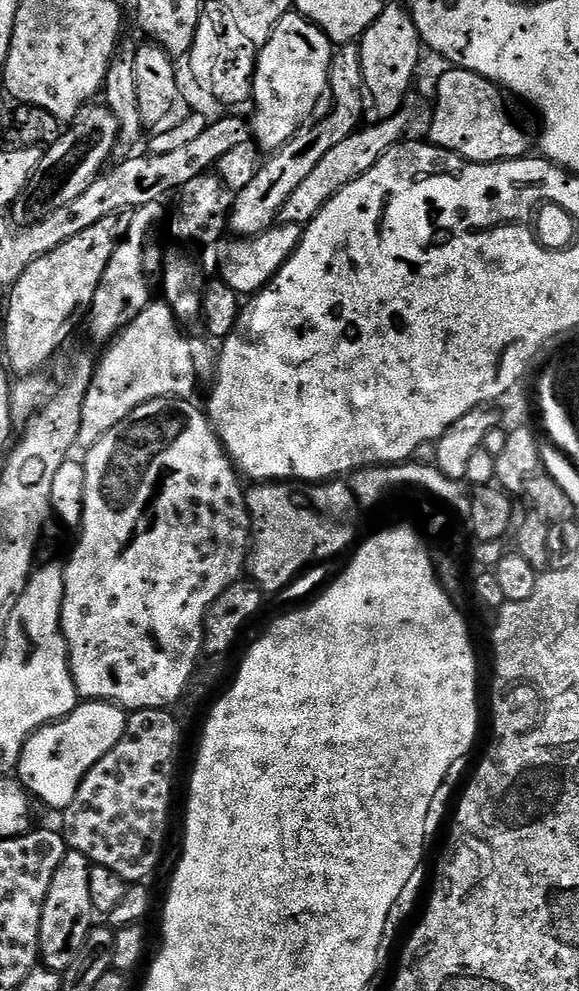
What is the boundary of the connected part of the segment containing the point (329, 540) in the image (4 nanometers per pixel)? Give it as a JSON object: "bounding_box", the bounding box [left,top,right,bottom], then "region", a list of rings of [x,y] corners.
{"bounding_box":[246,478,358,593],"region":[[[337,478],[319,484],[256,482],[251,487],[246,492],[248,513],[252,515],[252,543],[246,568],[249,573],[252,571],[251,579],[265,593],[282,591],[285,584],[290,583],[299,574],[300,568],[306,567],[307,564],[312,564],[315,560],[328,560],[339,552],[347,553],[353,547],[358,501],[351,487],[343,479]]]}

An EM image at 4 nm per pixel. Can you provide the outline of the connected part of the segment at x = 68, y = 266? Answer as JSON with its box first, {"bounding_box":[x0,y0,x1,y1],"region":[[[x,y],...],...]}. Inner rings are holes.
{"bounding_box":[4,215,126,377],"region":[[[119,215],[102,218],[102,222],[94,222],[90,230],[74,234],[70,242],[62,242],[58,250],[50,250],[50,254],[30,262],[22,278],[18,278],[16,285],[7,293],[4,356],[8,360],[4,360],[17,377],[30,376],[43,369],[40,367],[67,342],[76,323],[79,320],[81,323],[98,290],[98,282],[102,282],[102,274],[124,234],[126,224],[120,219]]]}

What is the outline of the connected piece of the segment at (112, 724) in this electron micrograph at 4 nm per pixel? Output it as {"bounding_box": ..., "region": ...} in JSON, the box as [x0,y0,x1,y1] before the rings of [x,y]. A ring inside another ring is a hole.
{"bounding_box":[15,700,128,810],"region":[[[90,700],[77,703],[76,709],[62,720],[55,721],[32,733],[24,744],[15,775],[19,783],[33,797],[36,796],[48,808],[63,810],[74,802],[82,778],[122,738],[128,725],[125,709],[106,700]]]}

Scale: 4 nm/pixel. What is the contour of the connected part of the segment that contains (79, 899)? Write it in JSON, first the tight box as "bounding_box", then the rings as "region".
{"bounding_box":[38,850,94,974],"region":[[[69,850],[58,862],[58,870],[50,882],[50,890],[42,906],[42,922],[38,930],[40,960],[50,972],[63,974],[71,968],[76,949],[86,942],[88,929],[93,927],[94,913],[90,902],[90,870],[93,864],[82,854]]]}

